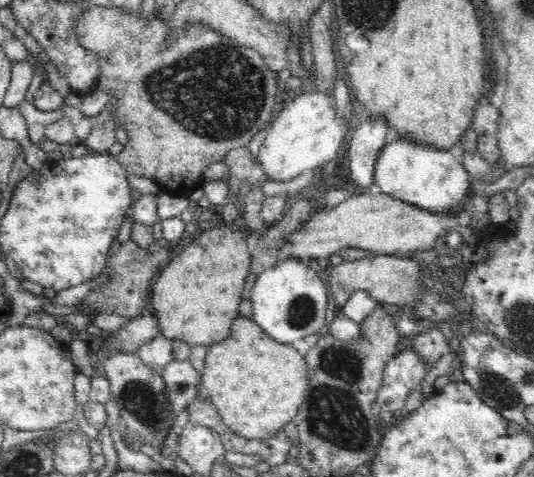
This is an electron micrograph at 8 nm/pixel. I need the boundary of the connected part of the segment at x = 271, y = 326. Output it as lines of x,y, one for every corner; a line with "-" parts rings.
292,257
285,261
280,259
276,266
266,269
257,277
251,295
251,318
268,337
278,343
291,345
302,338
312,340
326,325
326,309
331,299
318,273
310,269
305,261

